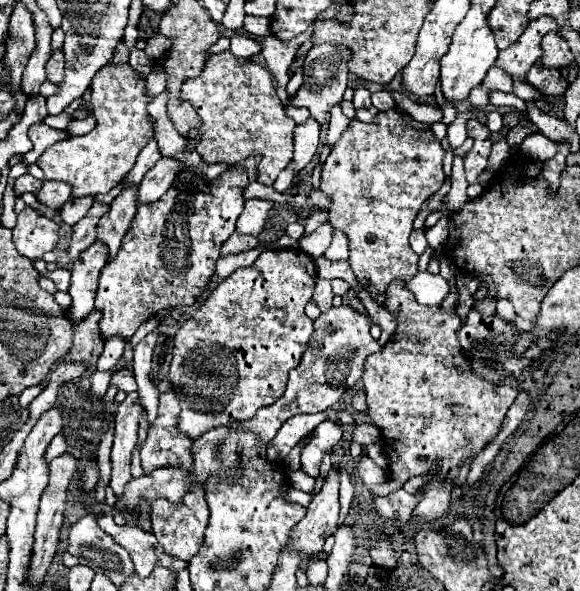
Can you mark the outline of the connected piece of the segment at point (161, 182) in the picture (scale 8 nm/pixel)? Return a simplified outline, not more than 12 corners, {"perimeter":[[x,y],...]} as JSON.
{"perimeter":[[161,158],[139,184],[139,204],[159,200],[183,172]]}

